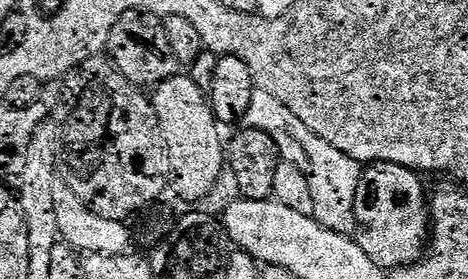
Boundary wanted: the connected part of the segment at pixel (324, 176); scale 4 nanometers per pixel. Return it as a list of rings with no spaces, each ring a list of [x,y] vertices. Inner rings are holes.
[[[255,91],[252,102],[248,106],[245,123],[249,127],[265,132],[273,133],[274,116],[278,119],[278,128],[282,133],[277,133],[276,139],[280,145],[281,151],[284,153],[285,159],[291,164],[295,164],[301,172],[308,178],[308,190],[312,190],[312,206],[314,207],[314,219],[318,223],[323,224],[325,228],[330,228],[333,232],[341,232],[350,234],[354,231],[354,202],[358,193],[358,183],[362,180],[363,165],[359,161],[354,160],[348,154],[344,154],[340,150],[336,150],[336,146],[332,146],[328,142],[324,142],[324,138],[320,138],[316,134],[312,134],[312,130],[308,130],[308,126],[304,126],[304,122],[300,122],[300,118],[296,118],[296,114],[292,114],[288,110],[288,106],[284,106],[284,102],[280,102],[280,98],[272,98],[272,94],[267,92]]]

